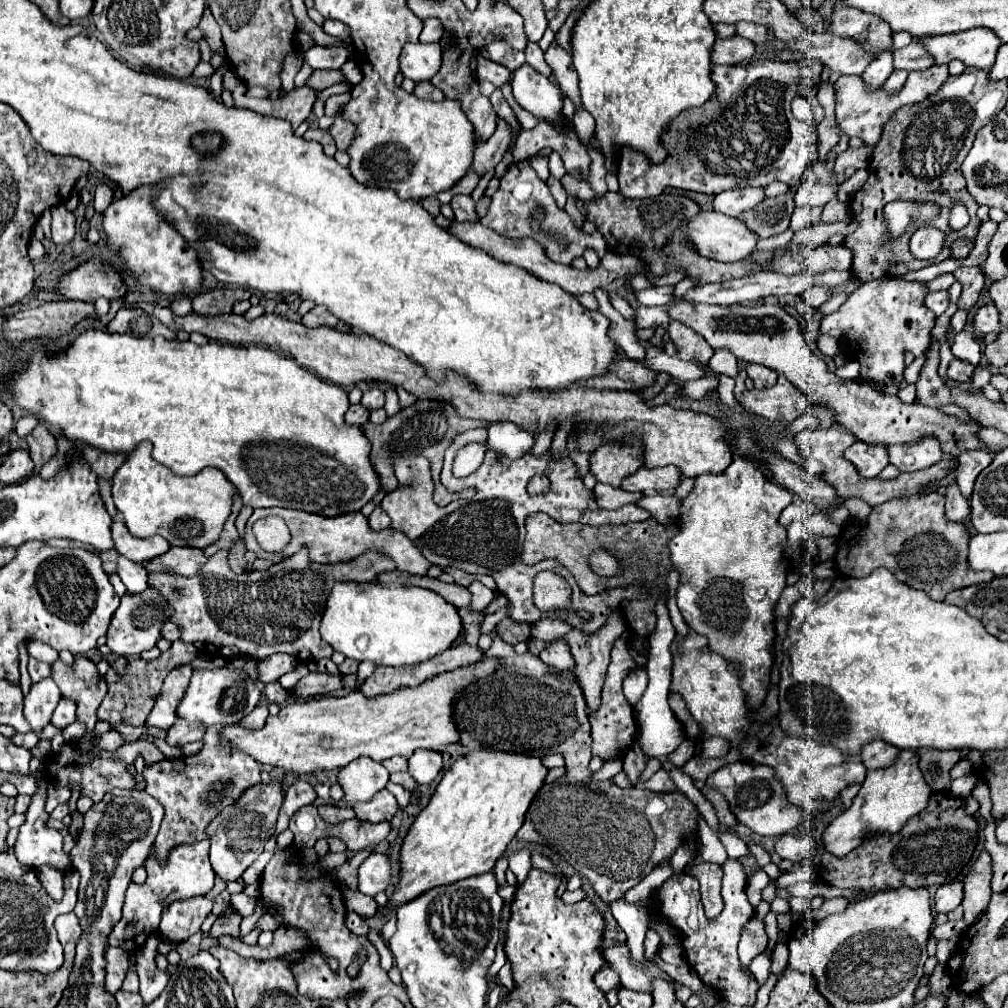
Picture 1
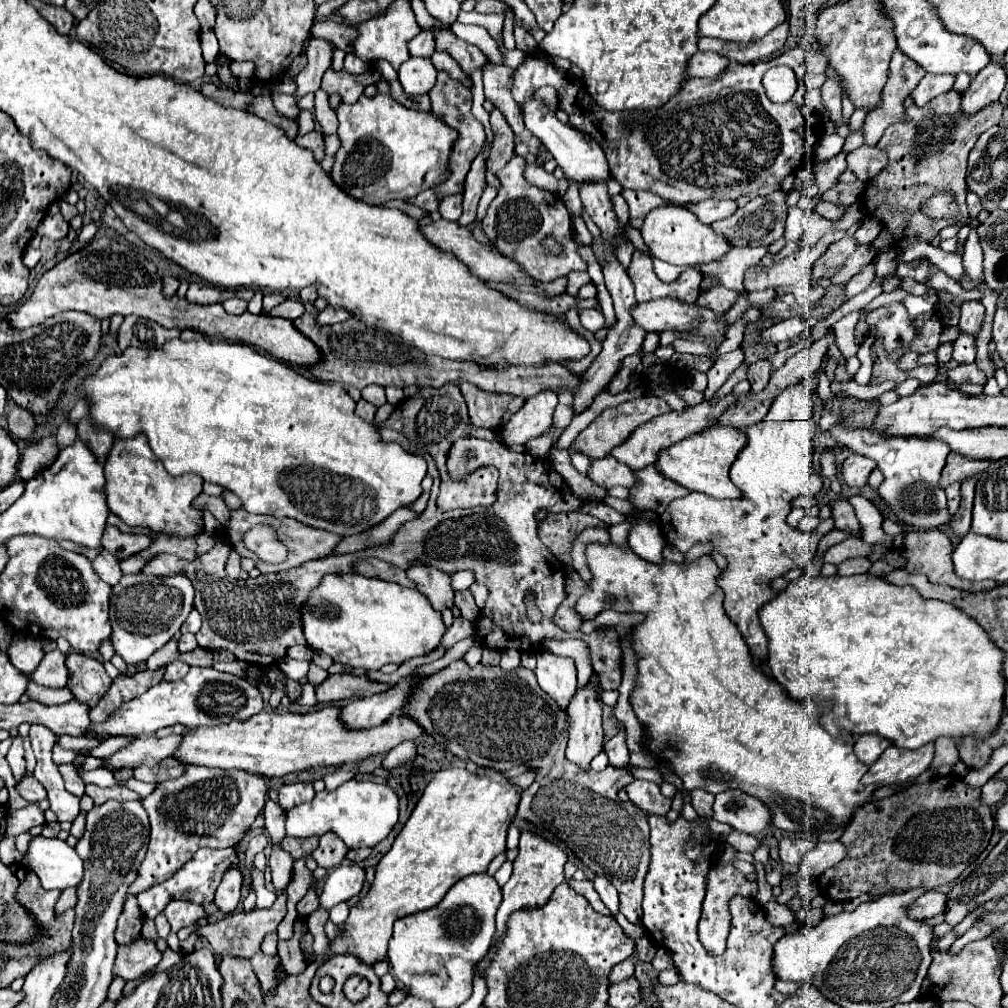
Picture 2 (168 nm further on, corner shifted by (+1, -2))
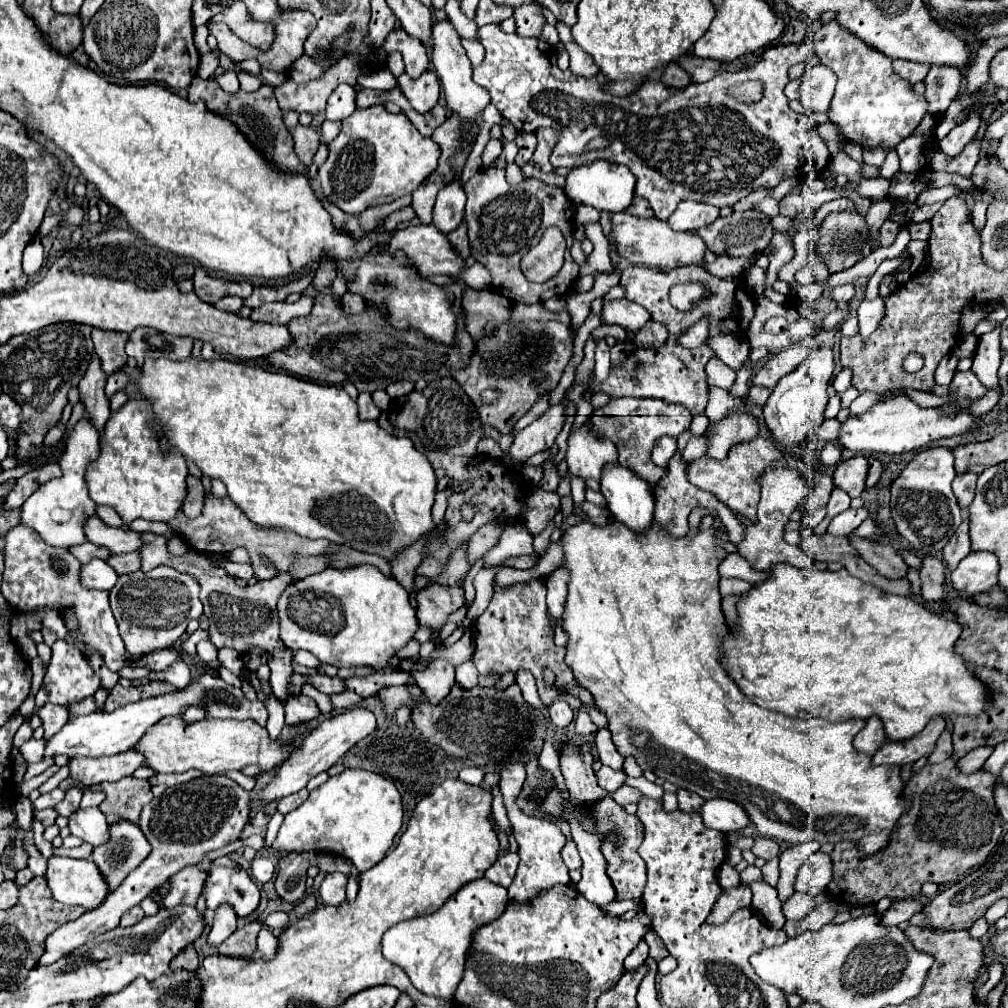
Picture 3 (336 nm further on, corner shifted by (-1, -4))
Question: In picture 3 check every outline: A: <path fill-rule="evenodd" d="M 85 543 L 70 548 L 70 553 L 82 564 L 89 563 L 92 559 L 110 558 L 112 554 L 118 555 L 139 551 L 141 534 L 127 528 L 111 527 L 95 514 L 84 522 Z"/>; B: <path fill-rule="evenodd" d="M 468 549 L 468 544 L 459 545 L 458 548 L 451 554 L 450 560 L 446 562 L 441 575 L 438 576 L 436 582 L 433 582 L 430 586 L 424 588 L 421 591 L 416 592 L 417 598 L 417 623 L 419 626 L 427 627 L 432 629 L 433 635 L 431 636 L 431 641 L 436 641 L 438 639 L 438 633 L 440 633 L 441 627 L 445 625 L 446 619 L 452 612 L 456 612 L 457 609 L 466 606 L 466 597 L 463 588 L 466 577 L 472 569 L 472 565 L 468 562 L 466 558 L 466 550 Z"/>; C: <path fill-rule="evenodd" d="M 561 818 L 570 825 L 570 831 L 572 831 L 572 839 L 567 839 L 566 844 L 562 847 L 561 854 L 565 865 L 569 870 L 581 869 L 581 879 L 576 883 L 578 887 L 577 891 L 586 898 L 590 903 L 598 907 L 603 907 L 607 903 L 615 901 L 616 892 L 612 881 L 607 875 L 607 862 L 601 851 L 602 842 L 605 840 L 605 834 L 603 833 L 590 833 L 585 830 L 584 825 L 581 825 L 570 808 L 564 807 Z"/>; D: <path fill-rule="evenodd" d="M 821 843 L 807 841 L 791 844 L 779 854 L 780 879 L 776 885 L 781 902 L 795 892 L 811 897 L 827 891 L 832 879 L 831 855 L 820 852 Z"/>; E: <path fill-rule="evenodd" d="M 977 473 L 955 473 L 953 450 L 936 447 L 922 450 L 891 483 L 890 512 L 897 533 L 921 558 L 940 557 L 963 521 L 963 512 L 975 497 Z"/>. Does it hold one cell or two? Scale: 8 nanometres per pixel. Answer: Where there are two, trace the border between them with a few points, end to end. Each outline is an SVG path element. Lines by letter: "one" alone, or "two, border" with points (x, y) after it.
A: two, border (87, 541), (103, 546), (113, 553)
B: two, border (435, 582), (449, 584), (462, 587)
C: two, border (573, 839), (581, 860), (581, 868)
D: two, border (819, 850), (816, 850), (796, 871), (795, 879), (792, 882), (792, 888), (795, 891)
E: two, border (957, 474), (952, 479), (950, 486), (957, 499), (958, 506), (963, 511)

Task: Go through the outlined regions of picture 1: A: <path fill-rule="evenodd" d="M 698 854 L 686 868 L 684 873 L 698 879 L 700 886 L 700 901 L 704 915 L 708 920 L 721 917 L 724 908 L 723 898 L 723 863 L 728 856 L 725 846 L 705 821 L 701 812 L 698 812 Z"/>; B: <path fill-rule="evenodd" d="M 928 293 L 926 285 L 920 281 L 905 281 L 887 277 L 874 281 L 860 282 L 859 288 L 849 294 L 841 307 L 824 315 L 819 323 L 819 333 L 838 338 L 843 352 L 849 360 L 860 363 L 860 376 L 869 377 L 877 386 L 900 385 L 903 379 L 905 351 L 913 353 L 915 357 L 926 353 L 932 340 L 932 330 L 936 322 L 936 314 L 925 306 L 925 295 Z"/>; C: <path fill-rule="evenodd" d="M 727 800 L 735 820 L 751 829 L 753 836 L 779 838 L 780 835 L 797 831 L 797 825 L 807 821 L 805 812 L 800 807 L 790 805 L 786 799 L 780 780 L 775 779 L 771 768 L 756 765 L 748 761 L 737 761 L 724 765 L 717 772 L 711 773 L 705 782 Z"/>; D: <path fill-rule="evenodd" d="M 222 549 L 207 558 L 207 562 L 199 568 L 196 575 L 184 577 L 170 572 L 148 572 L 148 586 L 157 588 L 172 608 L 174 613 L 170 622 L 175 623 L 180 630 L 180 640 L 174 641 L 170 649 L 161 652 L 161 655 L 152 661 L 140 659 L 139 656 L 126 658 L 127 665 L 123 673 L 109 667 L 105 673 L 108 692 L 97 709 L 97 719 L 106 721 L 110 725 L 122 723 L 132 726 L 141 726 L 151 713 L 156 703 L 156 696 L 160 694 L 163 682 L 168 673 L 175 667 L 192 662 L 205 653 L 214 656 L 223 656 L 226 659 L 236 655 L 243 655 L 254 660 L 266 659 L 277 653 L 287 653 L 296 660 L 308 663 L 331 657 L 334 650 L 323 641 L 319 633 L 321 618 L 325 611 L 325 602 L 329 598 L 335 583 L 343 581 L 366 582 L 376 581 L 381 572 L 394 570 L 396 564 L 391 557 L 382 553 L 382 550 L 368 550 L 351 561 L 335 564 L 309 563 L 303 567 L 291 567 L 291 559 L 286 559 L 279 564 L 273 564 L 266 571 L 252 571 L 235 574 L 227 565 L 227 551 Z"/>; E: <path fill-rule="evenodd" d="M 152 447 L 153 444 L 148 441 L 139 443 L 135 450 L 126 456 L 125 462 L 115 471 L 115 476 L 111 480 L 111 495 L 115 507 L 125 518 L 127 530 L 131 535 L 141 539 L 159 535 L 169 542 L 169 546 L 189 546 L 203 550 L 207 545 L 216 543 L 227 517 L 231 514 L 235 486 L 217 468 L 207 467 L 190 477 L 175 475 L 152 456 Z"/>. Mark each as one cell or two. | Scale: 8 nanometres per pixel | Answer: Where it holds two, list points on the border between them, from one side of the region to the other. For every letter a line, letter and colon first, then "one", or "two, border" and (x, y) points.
A: two, border (690, 863), (693, 865), (708, 861), (717, 862), (721, 865)
B: one
C: one
D: two, border (179, 640), (190, 642), (196, 648), (199, 655)
E: one

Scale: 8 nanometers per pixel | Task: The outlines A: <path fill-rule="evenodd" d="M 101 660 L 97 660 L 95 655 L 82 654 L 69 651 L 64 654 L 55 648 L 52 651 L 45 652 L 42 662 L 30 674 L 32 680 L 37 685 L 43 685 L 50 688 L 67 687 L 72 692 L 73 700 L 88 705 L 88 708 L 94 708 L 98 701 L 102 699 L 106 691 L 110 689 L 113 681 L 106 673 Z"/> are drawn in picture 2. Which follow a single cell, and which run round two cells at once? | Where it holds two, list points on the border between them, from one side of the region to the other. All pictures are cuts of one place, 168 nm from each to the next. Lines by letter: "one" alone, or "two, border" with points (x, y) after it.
A: two, border (67, 654), (64, 661), (67, 672), (65, 685)

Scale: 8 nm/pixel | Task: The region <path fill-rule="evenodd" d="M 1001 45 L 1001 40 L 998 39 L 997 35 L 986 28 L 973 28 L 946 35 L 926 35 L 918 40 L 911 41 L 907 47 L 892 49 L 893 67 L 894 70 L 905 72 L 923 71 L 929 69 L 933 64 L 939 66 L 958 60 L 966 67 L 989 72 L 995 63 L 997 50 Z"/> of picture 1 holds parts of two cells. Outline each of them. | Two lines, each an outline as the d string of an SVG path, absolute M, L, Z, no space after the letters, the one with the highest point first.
M973 28L960 33L926 35L918 39L934 59L934 64L945 65L958 60L966 67L989 72L995 63L1001 40L986 28Z
M918 40L911 41L902 49L892 49L892 59L894 70L905 72L927 70L934 64L934 59Z

